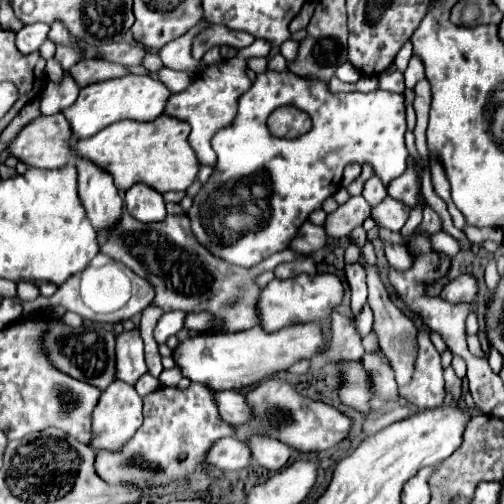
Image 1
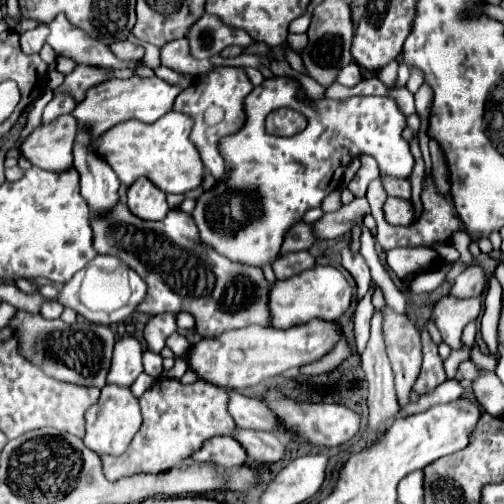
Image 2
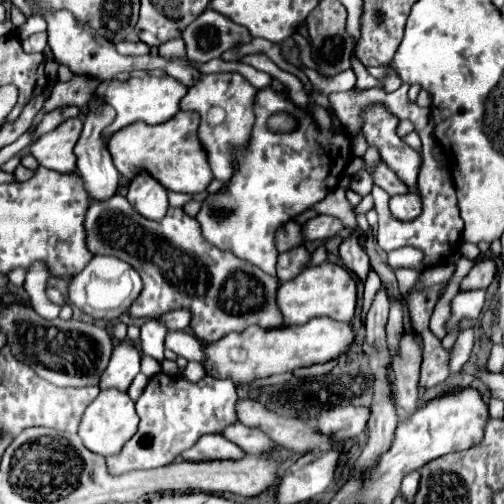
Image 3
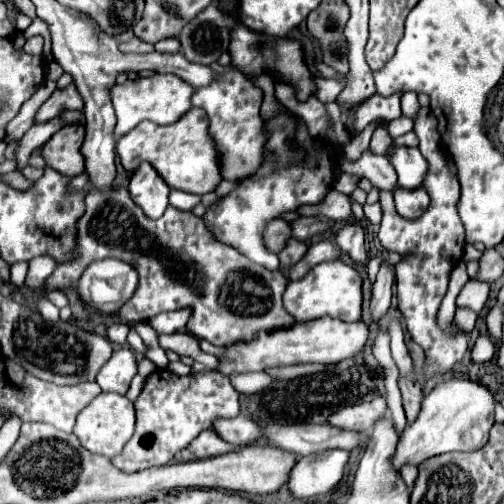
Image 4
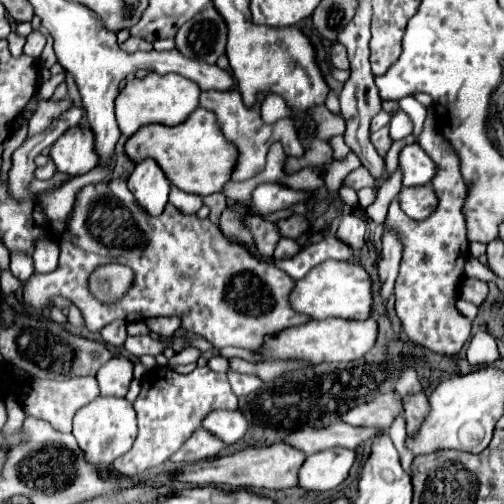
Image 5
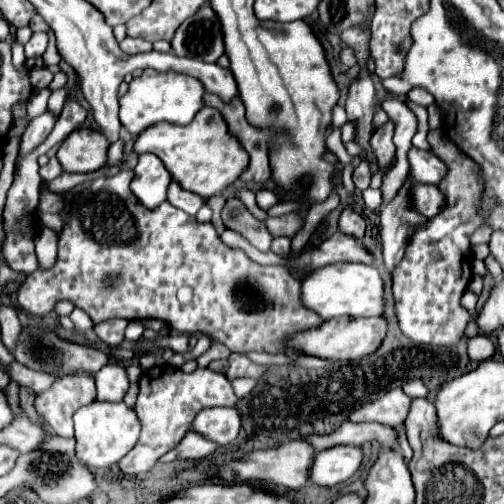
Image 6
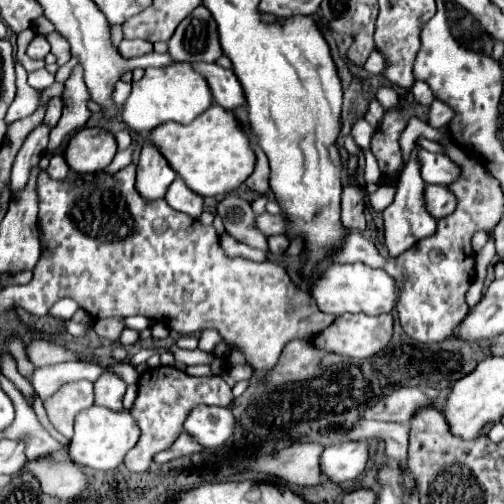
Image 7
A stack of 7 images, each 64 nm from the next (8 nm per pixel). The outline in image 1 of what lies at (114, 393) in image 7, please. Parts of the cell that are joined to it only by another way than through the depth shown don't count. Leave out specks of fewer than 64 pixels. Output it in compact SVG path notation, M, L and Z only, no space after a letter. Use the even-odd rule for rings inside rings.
M140 330L122 332L116 336L116 380L126 384L136 384L136 380L146 372L144 362L144 342Z

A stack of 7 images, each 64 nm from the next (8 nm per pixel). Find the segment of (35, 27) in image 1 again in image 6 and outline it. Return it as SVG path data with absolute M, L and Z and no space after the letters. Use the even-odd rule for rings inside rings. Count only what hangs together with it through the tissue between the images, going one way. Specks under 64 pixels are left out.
M32 34L30 42L24 46L26 50L26 58L34 58L34 56L42 56L48 48L48 34Z

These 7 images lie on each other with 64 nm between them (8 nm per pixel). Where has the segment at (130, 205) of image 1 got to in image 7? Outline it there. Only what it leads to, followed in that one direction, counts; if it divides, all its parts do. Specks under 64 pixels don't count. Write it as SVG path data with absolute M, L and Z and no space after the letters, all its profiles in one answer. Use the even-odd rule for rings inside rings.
M144 140L140 160L138 160L138 176L136 176L136 188L146 200L164 198L168 186L174 182L176 174L172 172L168 160L160 156L160 150L154 144L148 144Z

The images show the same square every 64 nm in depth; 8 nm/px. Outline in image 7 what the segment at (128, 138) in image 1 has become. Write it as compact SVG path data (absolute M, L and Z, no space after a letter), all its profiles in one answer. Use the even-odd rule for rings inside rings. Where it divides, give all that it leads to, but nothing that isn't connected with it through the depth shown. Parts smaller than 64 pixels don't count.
M218 104L208 108L190 124L170 122L154 128L150 132L150 140L160 148L168 164L178 176L182 176L188 188L200 196L226 196L240 188L254 172L256 154L250 146L248 132L230 110L220 108Z

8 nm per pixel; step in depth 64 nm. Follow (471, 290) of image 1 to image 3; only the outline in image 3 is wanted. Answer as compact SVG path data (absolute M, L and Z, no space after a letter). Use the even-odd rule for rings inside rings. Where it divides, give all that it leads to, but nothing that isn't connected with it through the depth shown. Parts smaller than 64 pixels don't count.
M480 258L474 268L468 272L468 276L462 280L460 290L476 290L476 288L488 288L492 280L498 274L498 266L494 258Z

